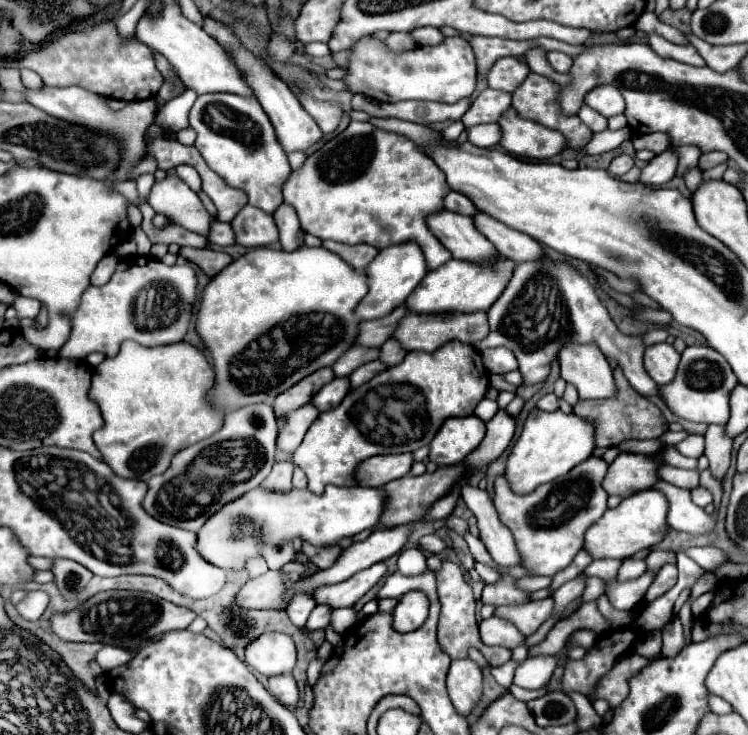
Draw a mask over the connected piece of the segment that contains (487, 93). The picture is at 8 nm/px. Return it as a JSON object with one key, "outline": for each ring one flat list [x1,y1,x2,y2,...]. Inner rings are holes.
{"outline":[[487,87,485,91,479,93,479,97,473,101,471,109,463,115,461,121,465,123,465,129,473,125,481,125,481,123,495,123,509,105,511,105,509,93]]}

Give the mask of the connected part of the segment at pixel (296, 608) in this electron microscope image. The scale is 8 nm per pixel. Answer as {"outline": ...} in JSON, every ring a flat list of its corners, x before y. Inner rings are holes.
{"outline":[[297,593,297,595,291,599,289,607,287,607,287,617,291,619,291,623,293,623,295,627,301,629,301,627,307,623,307,617,309,617,311,611,313,611,313,599,311,599,311,595,307,595,307,593]]}

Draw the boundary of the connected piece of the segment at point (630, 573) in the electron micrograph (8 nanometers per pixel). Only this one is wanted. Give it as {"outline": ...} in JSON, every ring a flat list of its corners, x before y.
{"outline":[[623,561,623,565,619,567,619,581,627,581,627,579,637,579,639,575,643,575,647,569,645,561]]}

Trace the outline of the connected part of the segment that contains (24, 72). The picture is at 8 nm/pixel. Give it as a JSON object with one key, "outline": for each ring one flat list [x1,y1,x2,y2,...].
{"outline":[[21,69,20,74,22,83,26,88,40,89,43,87,41,77,34,71,31,71,30,69]]}

